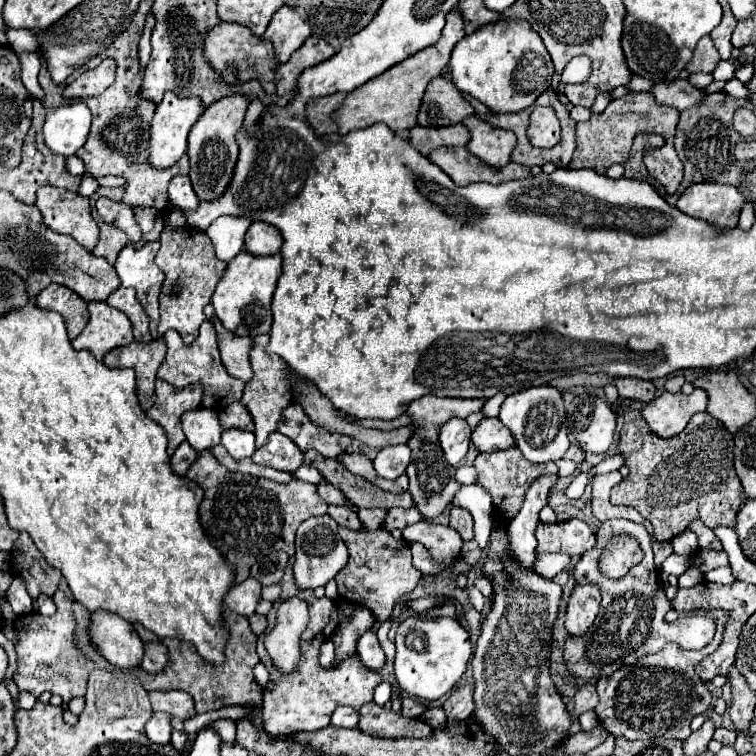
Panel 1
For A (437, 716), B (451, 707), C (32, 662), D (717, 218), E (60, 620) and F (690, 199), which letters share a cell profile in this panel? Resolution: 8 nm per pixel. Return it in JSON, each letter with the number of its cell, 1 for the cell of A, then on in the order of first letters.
{"A":1,"B":2,"C":3,"D":4,"E":3,"F":4}

